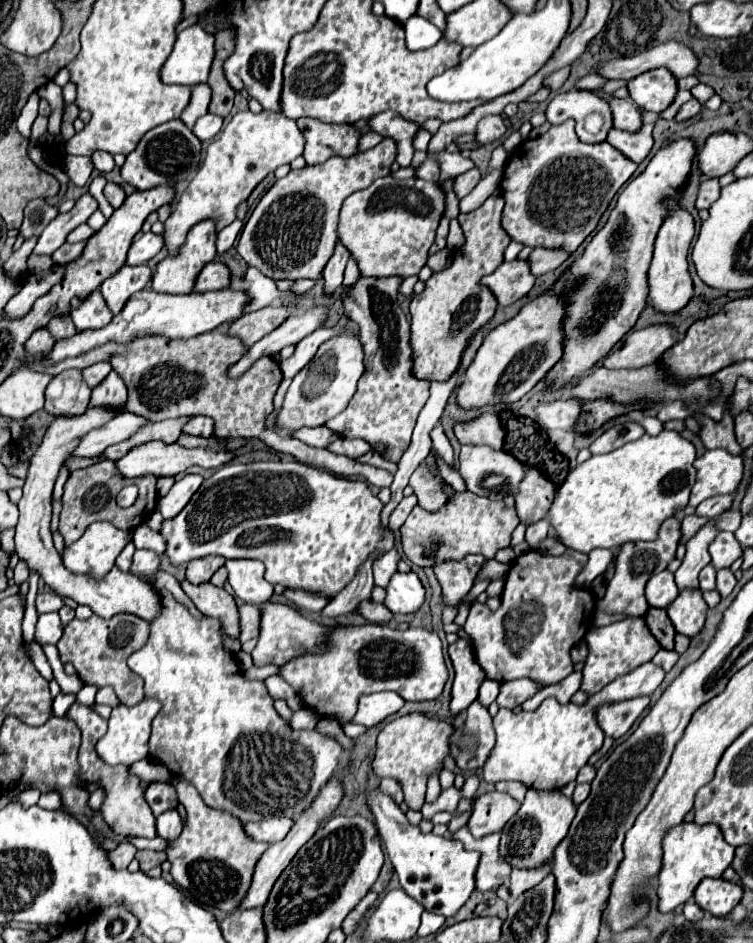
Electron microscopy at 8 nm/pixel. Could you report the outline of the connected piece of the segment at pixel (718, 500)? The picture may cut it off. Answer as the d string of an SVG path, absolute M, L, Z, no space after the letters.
M732 494L708 498L708 500L704 500L702 504L698 504L696 514L698 514L698 516L706 516L706 518L716 518L716 516L720 516L722 512L726 512L726 510L732 508L732 500L734 500Z

